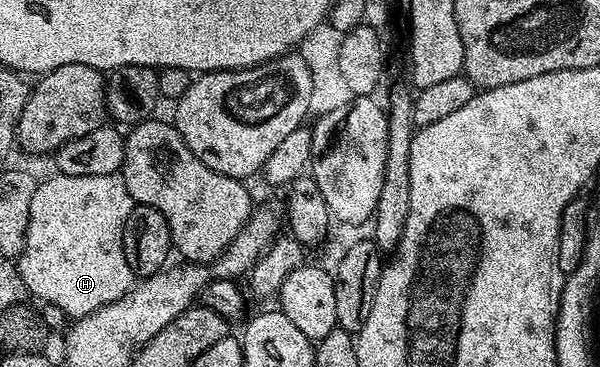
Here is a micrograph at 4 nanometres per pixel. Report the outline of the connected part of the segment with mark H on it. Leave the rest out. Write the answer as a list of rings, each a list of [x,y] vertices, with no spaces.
[[[53,173],[50,179],[41,179],[37,184],[33,198],[31,199],[30,221],[27,225],[26,245],[21,255],[16,260],[17,271],[21,275],[24,283],[24,290],[29,295],[33,294],[35,298],[41,299],[42,304],[50,303],[51,305],[59,305],[59,309],[63,309],[66,316],[80,317],[82,315],[90,315],[95,313],[95,309],[99,309],[103,305],[111,305],[119,297],[123,297],[133,288],[135,276],[131,265],[125,256],[125,246],[123,245],[123,229],[127,225],[127,217],[134,207],[133,193],[127,189],[127,185],[121,179],[120,174],[104,175],[103,177],[71,177],[70,175],[62,175]]]

